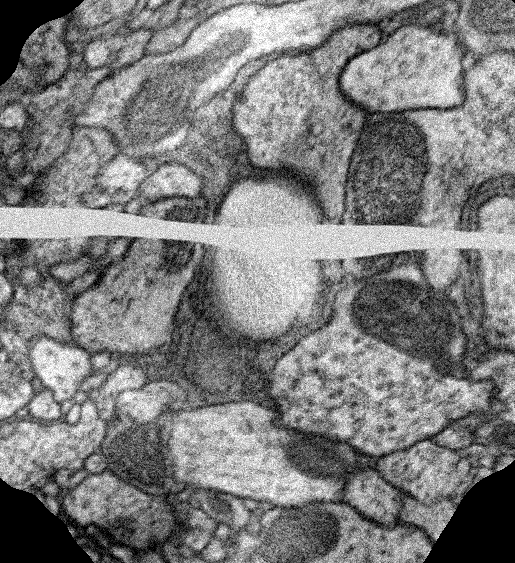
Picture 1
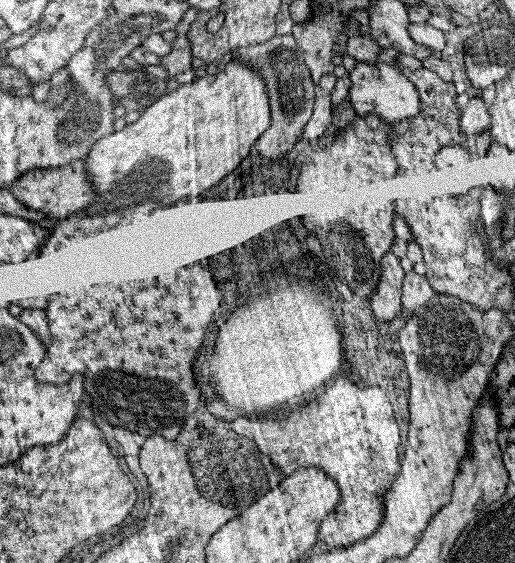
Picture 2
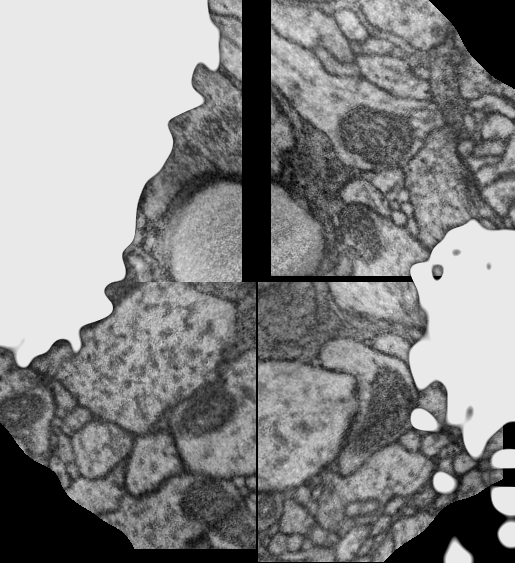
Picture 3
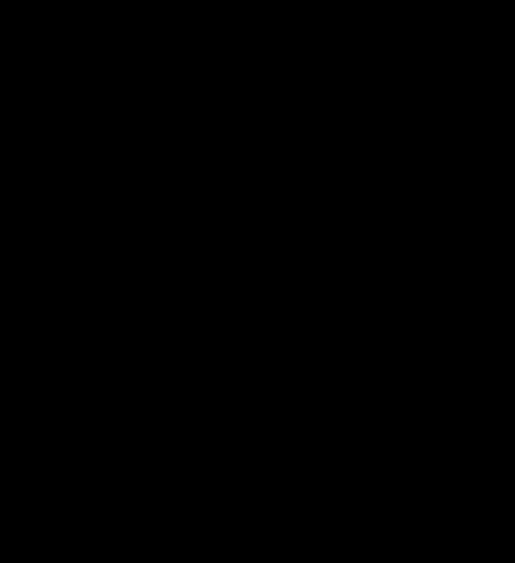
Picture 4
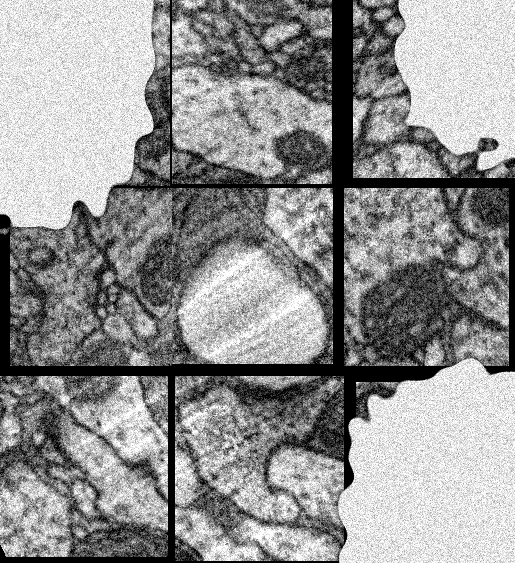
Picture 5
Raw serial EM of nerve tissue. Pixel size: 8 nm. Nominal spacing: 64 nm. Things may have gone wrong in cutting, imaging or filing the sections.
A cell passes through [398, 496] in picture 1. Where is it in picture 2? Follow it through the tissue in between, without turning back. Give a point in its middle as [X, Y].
[59, 194]

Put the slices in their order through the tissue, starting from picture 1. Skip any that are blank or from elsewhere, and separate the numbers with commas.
1, 3, 2, 5

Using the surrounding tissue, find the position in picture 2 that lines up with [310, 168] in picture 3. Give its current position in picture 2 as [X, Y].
[373, 362]

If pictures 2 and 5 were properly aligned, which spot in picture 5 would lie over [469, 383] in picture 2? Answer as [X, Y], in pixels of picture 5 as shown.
[91, 416]

